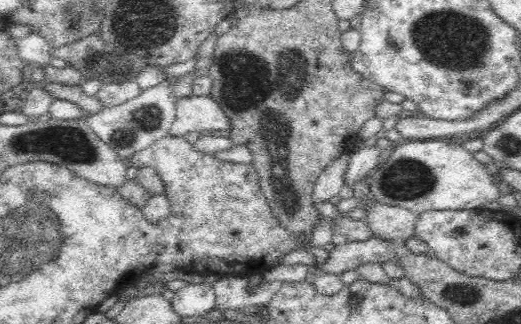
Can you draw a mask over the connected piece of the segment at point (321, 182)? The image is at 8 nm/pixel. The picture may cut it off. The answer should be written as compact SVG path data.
M345 153L341 157L334 159L319 174L314 185L312 201L325 203L331 197L340 195L341 189L346 184L346 173L349 167L350 153Z

